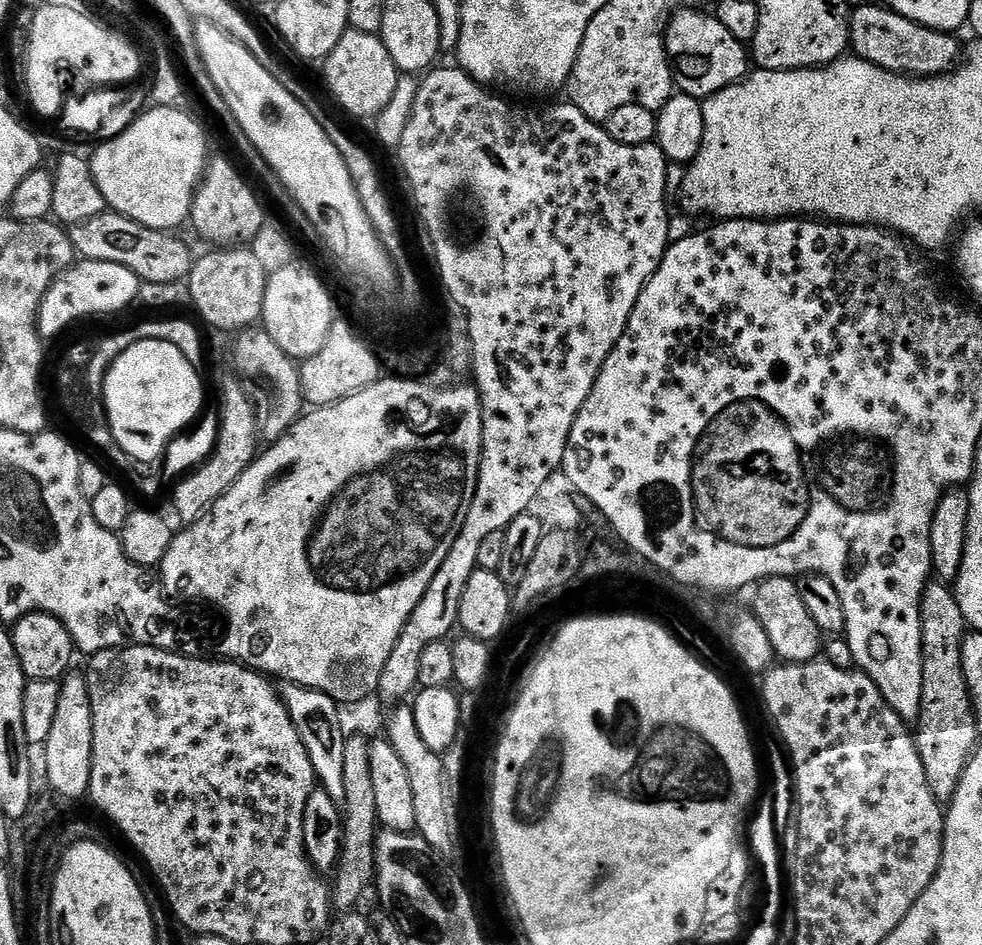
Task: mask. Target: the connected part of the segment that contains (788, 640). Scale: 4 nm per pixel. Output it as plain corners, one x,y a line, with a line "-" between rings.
775,576
760,581
754,592
754,613
769,635
775,655
786,664
804,664
807,660
817,659
822,652
822,633
806,606
801,585
795,579

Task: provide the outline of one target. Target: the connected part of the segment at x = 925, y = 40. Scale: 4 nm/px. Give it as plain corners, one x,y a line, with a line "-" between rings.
860,4
848,16
848,43
857,57
887,72
903,72
909,76
939,76
953,71
956,55
962,48
956,45
955,35
936,32
902,18
902,14
887,6

